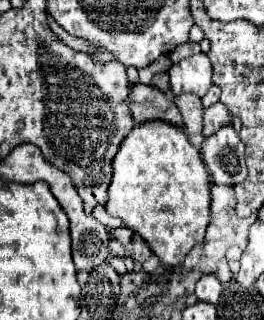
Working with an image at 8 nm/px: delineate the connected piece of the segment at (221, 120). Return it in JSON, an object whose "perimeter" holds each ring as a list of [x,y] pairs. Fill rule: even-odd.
{"perimeter":[[[222,102],[204,108],[204,136],[212,136],[216,130],[228,124],[232,124],[232,114],[228,114],[228,108]]]}

